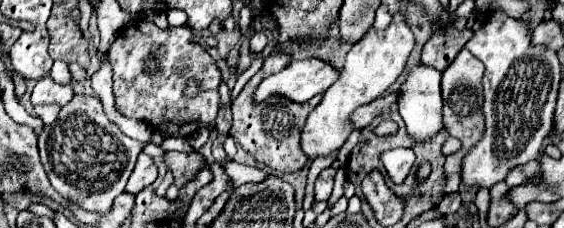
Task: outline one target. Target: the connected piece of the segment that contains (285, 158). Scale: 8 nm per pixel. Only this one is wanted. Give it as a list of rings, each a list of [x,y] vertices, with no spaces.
[[[280,53],[270,55],[262,63],[260,71],[244,85],[244,89],[232,103],[234,125],[230,129],[230,137],[234,137],[234,141],[238,141],[242,145],[242,149],[248,151],[258,163],[264,163],[266,167],[270,167],[278,173],[300,171],[304,167],[304,163],[308,161],[306,153],[300,149],[300,133],[304,129],[304,123],[306,123],[306,117],[310,115],[310,111],[322,101],[322,95],[318,95],[318,97],[312,97],[308,103],[288,103],[288,99],[268,99],[268,103],[252,103],[252,91],[256,89],[256,83],[260,83],[260,79],[280,71],[282,67],[286,67],[288,61],[290,59],[286,55],[280,55]]]

